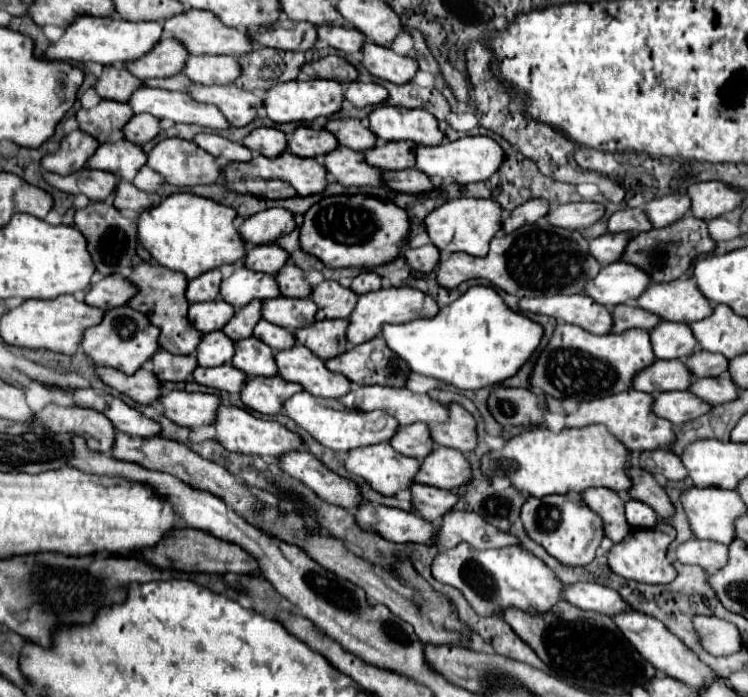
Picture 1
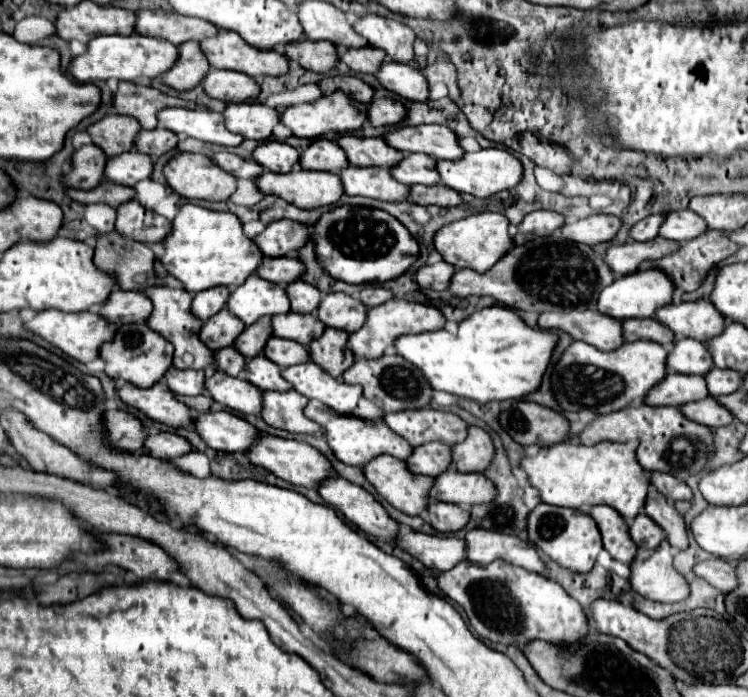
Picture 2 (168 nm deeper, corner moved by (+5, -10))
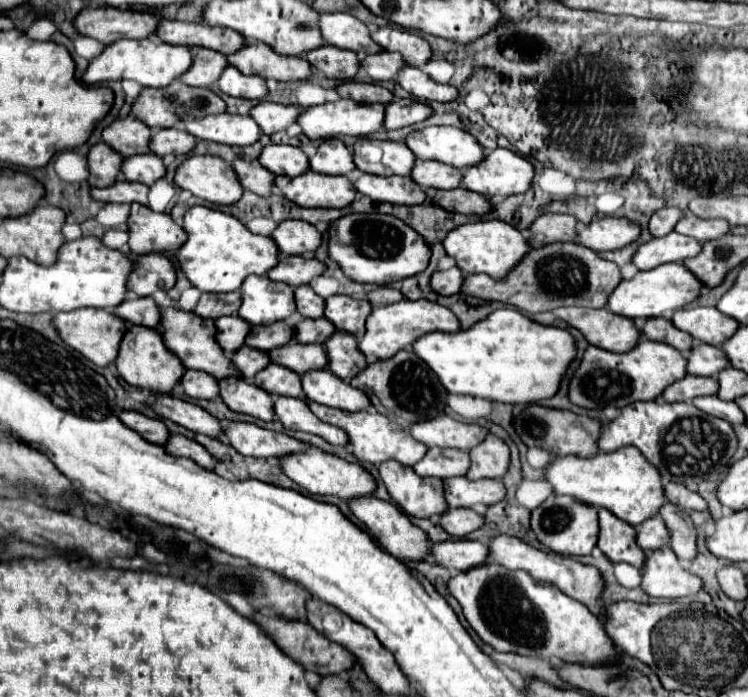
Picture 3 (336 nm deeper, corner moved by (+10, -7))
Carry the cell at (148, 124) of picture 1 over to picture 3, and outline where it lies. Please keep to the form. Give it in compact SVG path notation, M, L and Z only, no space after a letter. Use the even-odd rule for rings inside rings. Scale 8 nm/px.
M161 129L151 139L151 151L155 155L187 155L195 149L197 139L187 131L179 129Z

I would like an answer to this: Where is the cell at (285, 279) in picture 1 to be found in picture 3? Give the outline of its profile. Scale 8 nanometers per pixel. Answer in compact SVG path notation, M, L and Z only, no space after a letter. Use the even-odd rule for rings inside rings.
M301 285L295 289L295 301L297 301L297 311L301 313L301 317L323 317L325 311L325 299L319 297L309 285Z

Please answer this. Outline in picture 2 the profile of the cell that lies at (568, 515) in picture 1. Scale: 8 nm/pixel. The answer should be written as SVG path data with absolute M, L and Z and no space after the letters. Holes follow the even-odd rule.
M538 504L530 512L528 538L536 548L540 548L544 554L548 554L558 566L562 566L570 572L576 572L576 574L590 572L596 562L596 556L602 550L600 530L588 514L584 514L580 510L550 506L550 504Z

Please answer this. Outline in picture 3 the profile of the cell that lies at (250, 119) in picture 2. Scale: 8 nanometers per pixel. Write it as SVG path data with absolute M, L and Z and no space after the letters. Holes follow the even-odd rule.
M261 101L251 109L249 115L257 121L257 125L265 135L273 135L293 125L297 121L297 115L301 115L301 111L303 107L299 105L279 105L279 103Z

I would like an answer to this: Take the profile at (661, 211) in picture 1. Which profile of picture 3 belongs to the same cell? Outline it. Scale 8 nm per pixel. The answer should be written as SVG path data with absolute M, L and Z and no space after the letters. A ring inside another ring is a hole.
M685 213L685 217L677 223L675 231L681 235L689 235L695 237L697 241L711 241L711 239L719 239L721 235L727 235L731 229L729 223L725 223L723 219L713 219L713 221L705 221L695 217L693 213Z

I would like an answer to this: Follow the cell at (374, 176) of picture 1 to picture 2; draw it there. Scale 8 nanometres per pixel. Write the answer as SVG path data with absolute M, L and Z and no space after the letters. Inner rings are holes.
M348 166L340 172L344 194L348 196L368 196L376 200L396 202L408 198L408 188L396 182L386 168L378 166Z

